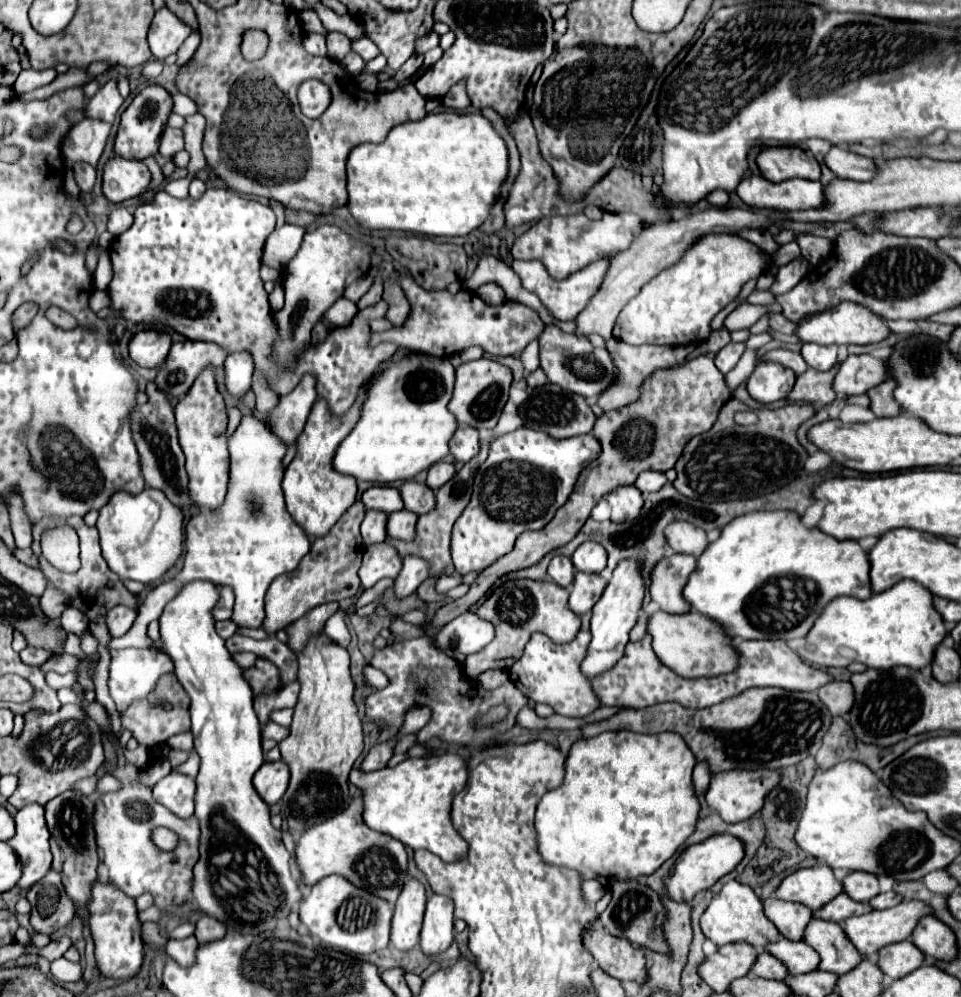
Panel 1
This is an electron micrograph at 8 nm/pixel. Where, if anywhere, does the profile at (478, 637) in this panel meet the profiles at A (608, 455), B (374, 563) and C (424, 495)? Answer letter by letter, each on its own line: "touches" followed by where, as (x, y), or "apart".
A: touches (450, 621)
B: apart
C: apart

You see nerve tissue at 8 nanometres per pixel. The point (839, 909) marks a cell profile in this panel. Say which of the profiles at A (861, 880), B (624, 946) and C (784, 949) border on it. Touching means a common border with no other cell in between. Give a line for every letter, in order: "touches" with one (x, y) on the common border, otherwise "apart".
A: touches (854, 899)
B: apart
C: apart

